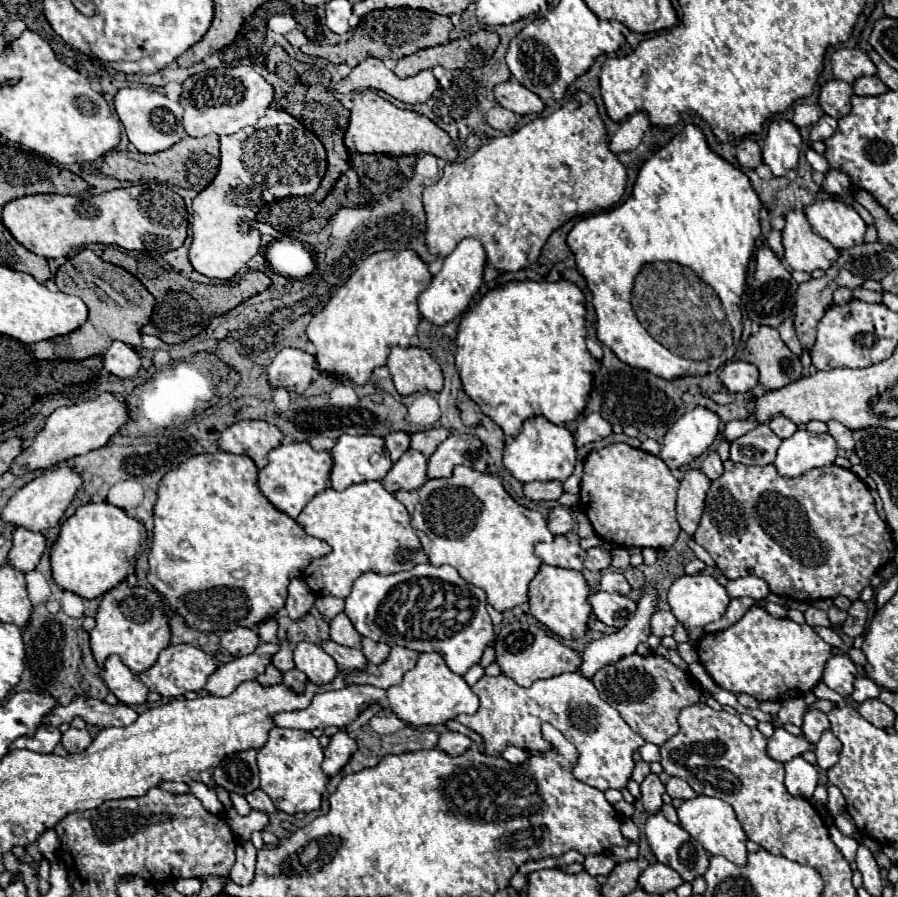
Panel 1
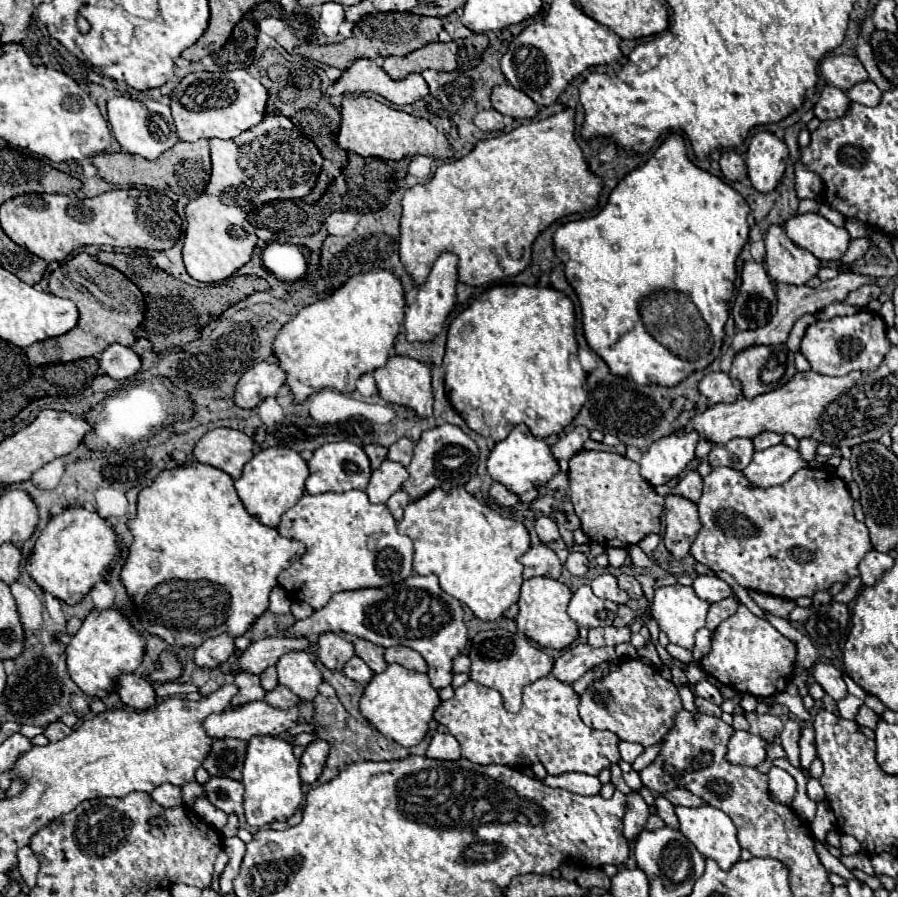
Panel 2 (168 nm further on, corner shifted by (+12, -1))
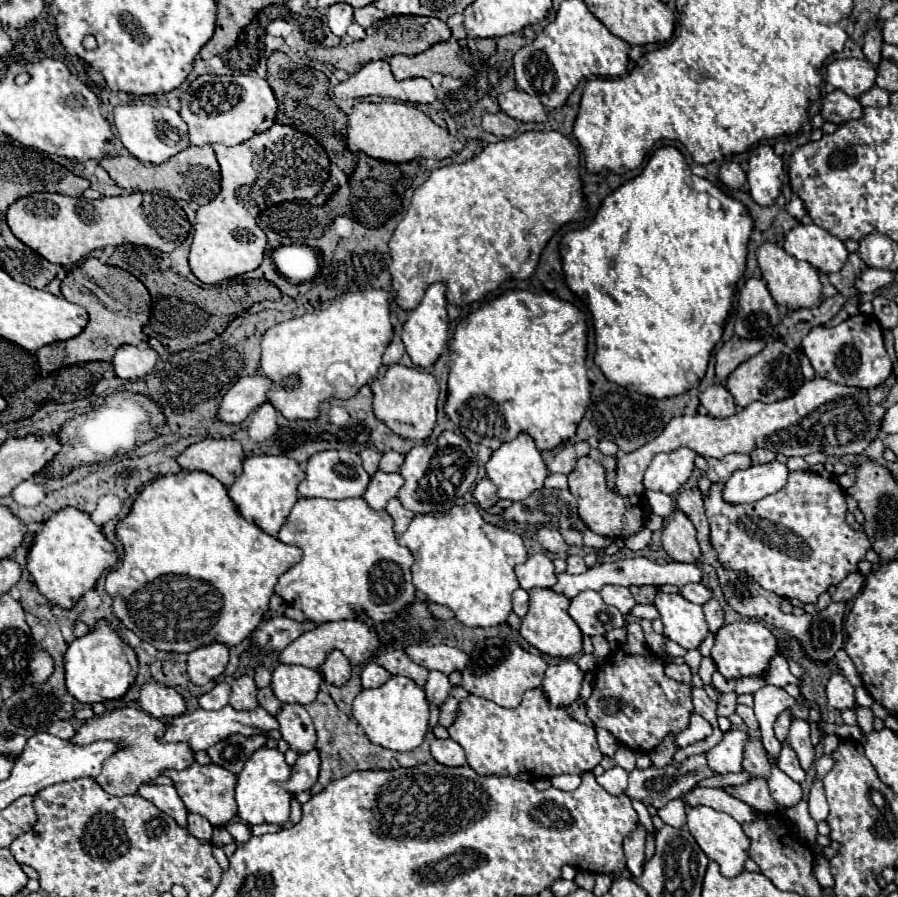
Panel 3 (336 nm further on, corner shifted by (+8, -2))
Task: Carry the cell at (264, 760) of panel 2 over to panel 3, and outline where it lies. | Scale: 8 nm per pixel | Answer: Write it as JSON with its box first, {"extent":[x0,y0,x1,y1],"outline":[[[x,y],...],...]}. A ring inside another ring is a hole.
{"extent":[235,747,293,825],"outline":[[[269,747],[257,749],[245,763],[243,771],[237,775],[235,799],[239,805],[239,817],[243,821],[247,821],[249,825],[261,825],[261,823],[283,825],[283,823],[287,823],[289,813],[291,813],[293,795],[287,793],[287,789],[281,783],[289,781],[289,777],[291,777],[291,765],[285,761],[285,755],[279,749],[269,749]]]}

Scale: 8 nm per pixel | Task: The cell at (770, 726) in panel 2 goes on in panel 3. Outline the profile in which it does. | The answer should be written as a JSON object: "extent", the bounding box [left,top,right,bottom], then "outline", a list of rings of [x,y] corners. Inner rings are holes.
{"extent":[743,739,769,777],"outline":[[[751,739],[747,749],[745,749],[745,759],[743,759],[743,769],[749,771],[753,777],[769,777],[769,761],[767,753],[763,749],[763,741]]]}

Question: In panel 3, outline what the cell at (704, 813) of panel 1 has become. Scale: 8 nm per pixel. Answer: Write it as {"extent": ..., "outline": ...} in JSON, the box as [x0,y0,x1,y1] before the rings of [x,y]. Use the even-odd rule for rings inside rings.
{"extent":[687,807,749,877],"outline":[[[687,807],[687,829],[695,837],[697,845],[705,851],[705,855],[719,863],[721,875],[735,877],[743,871],[745,859],[749,857],[749,837],[731,815],[715,811],[711,807]]]}

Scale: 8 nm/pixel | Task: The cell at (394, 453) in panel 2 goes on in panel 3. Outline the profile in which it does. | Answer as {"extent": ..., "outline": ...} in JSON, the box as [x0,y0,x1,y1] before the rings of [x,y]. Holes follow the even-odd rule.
{"extent":[379,451,405,473],"outline":[[[389,451],[389,453],[383,455],[383,459],[381,459],[381,463],[379,463],[379,469],[393,473],[393,471],[399,471],[399,469],[401,469],[403,461],[405,461],[405,455],[403,455],[403,453]]]}

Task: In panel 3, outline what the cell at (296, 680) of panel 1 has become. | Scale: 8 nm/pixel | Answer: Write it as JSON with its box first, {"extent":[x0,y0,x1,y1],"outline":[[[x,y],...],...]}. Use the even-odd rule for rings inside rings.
{"extent":[277,703,317,755],"outline":[[[283,703],[281,711],[277,713],[277,721],[283,739],[289,743],[293,751],[303,755],[315,747],[317,737],[315,737],[313,721],[303,705]]]}

